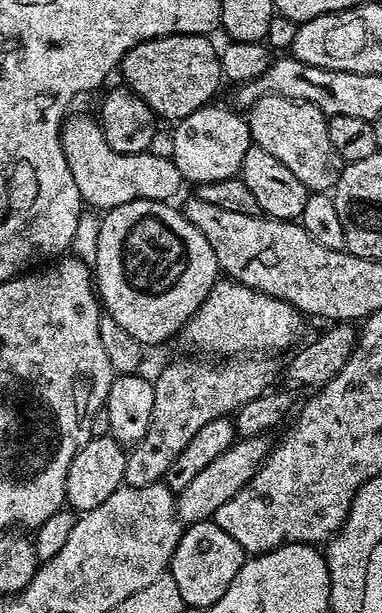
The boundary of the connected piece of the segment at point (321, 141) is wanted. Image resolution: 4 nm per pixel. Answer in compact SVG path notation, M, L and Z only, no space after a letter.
M265 95L251 106L246 120L255 145L274 159L282 159L285 167L313 193L335 190L346 164L330 143L328 117L314 103L295 101L289 97Z

